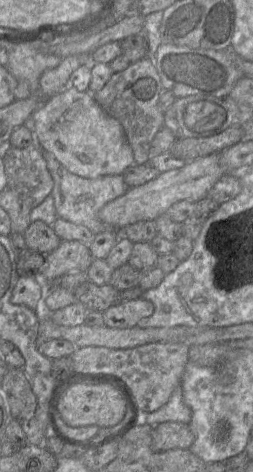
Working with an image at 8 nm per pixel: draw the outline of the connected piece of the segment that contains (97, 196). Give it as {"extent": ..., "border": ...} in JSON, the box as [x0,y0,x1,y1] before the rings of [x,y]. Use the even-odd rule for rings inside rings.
{"extent":[43,150,129,235],"border":[[[43,150],[43,156],[54,182],[51,195],[54,199],[54,206],[58,218],[83,225],[90,229],[94,235],[105,230],[107,226],[98,218],[98,212],[107,203],[124,195],[128,191],[129,187],[124,181],[123,174],[87,179],[70,173],[56,160],[52,153]]]}

